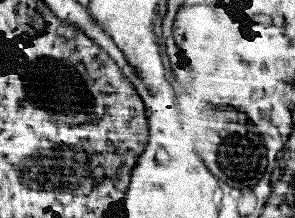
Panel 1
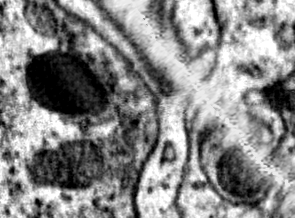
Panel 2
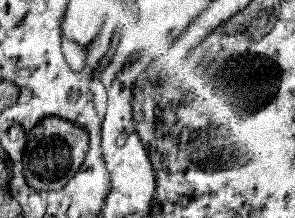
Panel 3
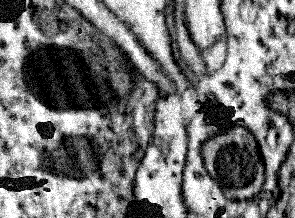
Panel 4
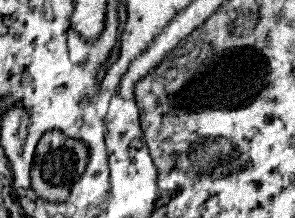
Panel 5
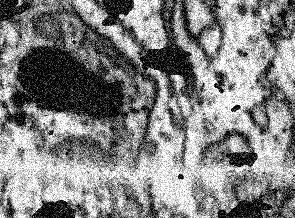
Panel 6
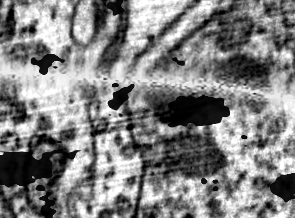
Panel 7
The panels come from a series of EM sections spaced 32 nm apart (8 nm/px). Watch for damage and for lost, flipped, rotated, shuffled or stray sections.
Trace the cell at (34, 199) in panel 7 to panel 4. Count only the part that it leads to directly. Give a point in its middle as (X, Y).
(233, 159)

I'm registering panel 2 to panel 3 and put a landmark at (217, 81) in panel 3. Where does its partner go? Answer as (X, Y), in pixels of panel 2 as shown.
(88, 77)

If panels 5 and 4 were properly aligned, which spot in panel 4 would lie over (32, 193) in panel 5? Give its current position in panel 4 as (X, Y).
(262, 193)

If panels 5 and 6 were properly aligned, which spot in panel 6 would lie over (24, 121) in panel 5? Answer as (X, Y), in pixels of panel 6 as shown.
(263, 122)

